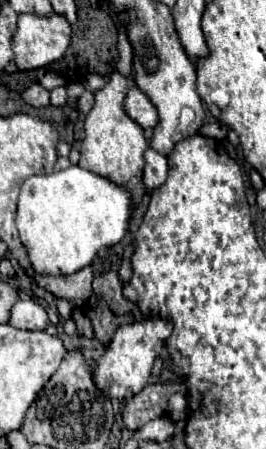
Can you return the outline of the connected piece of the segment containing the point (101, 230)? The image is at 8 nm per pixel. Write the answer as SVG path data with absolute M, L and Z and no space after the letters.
M69 166L67 170L59 170L45 176L29 176L19 192L17 202L17 228L21 234L21 242L29 254L31 268L41 274L73 274L91 264L99 250L117 244L127 228L131 218L131 196L127 190L115 186L111 180L85 172L81 166Z

